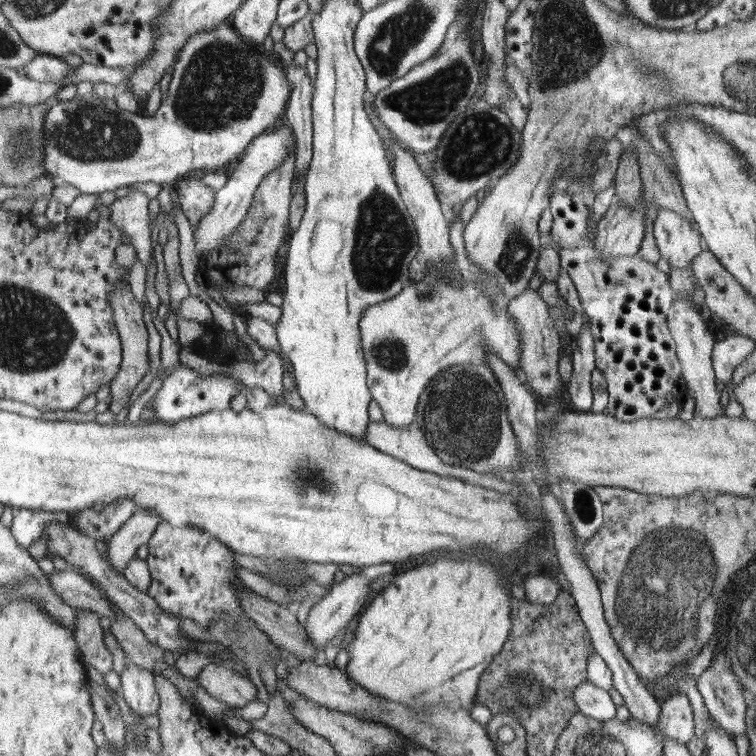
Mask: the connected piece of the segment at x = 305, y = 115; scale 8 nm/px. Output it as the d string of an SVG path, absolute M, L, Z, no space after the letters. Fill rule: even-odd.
M290 65L290 83L293 83L293 97L290 98L289 110L286 110L286 118L292 124L294 136L296 136L297 154L296 170L305 173L310 166L313 155L313 119L311 101L313 87L306 68L297 68Z

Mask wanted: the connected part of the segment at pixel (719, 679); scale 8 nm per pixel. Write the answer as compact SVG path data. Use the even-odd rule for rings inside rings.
M725 650L713 656L712 663L698 678L697 689L702 695L705 706L712 718L716 719L724 730L731 736L746 734L746 700L744 699L744 687L738 679L738 675L733 672L732 664Z

